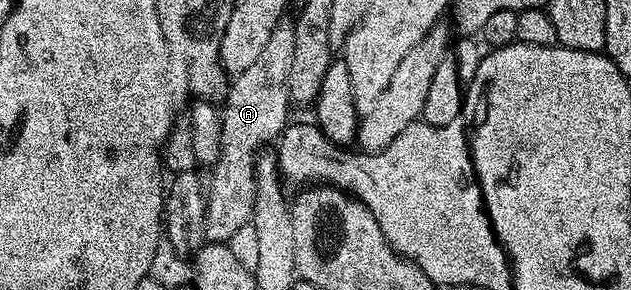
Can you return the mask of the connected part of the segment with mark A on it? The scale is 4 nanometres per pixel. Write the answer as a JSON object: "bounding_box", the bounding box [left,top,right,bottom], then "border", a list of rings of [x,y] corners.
{"bounding_box":[204,19,295,243],"border":[[[285,19],[274,27],[274,35],[270,35],[270,43],[246,67],[246,71],[235,74],[231,78],[222,101],[222,143],[220,157],[211,166],[212,181],[207,182],[208,206],[204,220],[204,235],[209,242],[226,243],[238,227],[249,224],[255,207],[256,185],[256,149],[263,147],[267,141],[275,142],[289,124],[288,109],[288,76],[292,66],[294,51],[295,24]]]}

